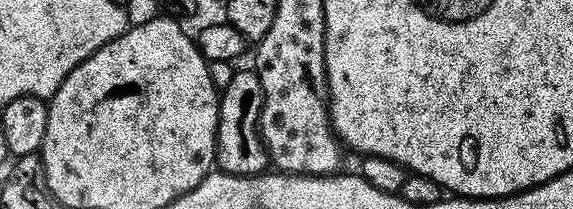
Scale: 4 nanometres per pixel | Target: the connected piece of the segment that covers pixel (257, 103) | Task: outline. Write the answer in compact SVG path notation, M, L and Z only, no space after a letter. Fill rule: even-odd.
M237 70L229 81L229 86L222 89L219 97L219 125L217 126L217 138L215 139L215 164L218 171L228 172L234 176L258 176L269 168L267 147L259 133L259 119L263 109L263 91L261 90L261 78L254 70Z

